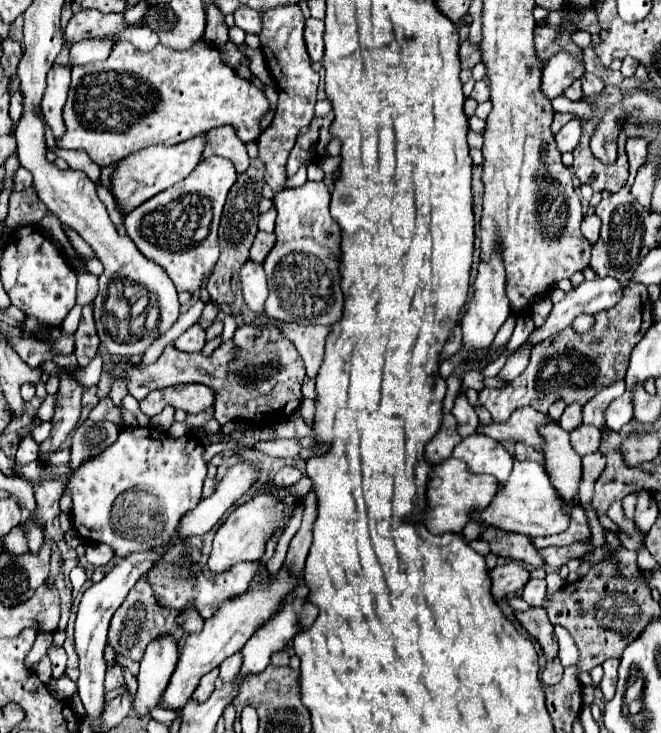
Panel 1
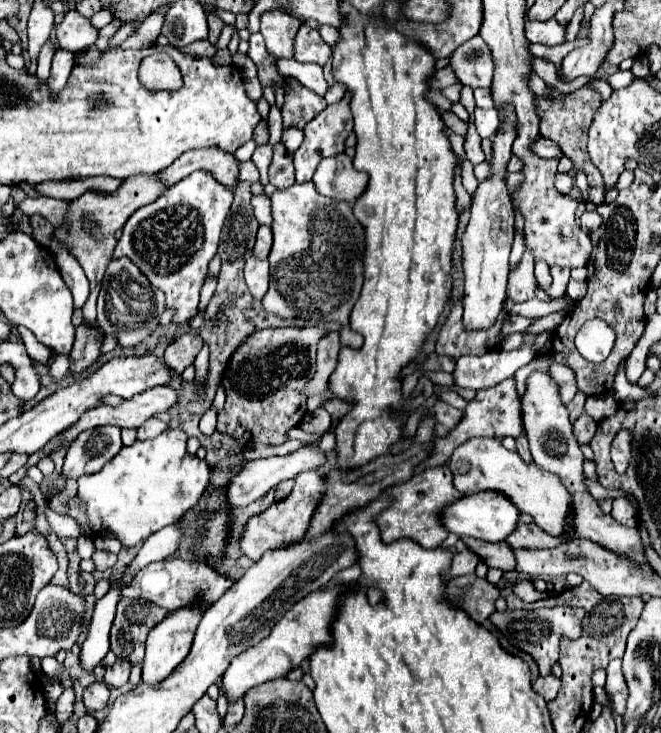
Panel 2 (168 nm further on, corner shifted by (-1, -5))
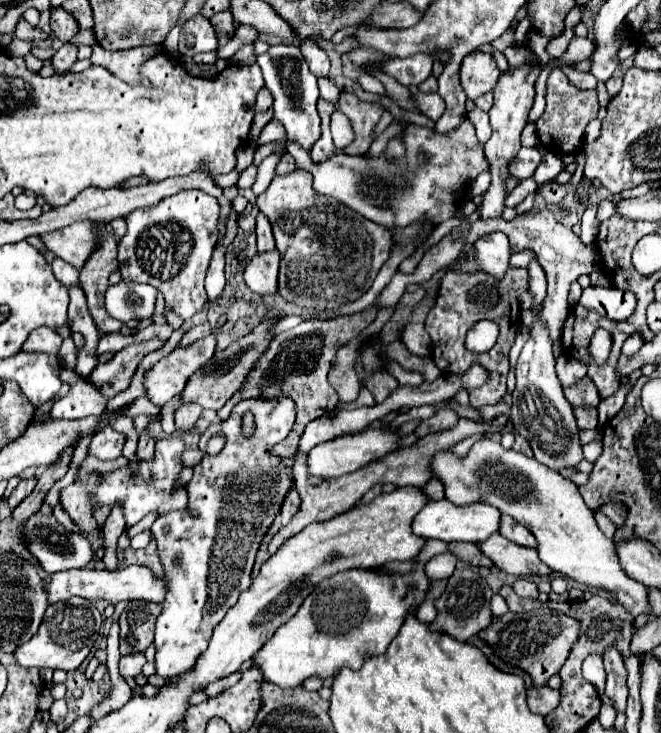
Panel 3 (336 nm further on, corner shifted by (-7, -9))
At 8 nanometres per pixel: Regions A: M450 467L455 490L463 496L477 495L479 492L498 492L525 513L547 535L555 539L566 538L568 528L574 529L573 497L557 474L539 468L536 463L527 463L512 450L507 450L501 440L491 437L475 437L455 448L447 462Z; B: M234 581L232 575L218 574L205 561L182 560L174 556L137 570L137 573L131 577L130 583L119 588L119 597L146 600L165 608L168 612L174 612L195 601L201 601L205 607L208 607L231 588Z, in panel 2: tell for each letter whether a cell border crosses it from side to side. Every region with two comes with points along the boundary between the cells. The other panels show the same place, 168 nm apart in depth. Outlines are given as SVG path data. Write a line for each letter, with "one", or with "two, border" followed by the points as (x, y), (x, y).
A: one
B: one

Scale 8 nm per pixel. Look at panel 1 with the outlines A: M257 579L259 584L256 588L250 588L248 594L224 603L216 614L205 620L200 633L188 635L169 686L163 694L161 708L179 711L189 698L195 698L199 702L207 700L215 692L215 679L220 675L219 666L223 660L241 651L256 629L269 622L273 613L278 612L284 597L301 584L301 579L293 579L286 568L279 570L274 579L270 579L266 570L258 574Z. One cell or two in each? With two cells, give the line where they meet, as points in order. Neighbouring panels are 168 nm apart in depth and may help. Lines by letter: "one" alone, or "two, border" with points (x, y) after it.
A: two, border (218, 666), (208, 670), (198, 680), (192, 697)

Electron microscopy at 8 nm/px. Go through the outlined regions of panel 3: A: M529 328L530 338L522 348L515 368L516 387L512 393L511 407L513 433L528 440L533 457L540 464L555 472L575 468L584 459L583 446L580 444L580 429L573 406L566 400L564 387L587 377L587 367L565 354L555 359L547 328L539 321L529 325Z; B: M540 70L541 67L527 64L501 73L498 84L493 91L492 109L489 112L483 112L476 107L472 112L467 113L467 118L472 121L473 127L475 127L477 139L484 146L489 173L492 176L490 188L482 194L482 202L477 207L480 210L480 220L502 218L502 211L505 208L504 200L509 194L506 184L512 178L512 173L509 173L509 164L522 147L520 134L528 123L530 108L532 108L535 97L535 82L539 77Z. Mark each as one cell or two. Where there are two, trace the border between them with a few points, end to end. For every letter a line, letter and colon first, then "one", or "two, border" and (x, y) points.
A: two, border (555, 359), (555, 372), (563, 387)
B: two, border (487, 112), (491, 133), (490, 137), (482, 144)

